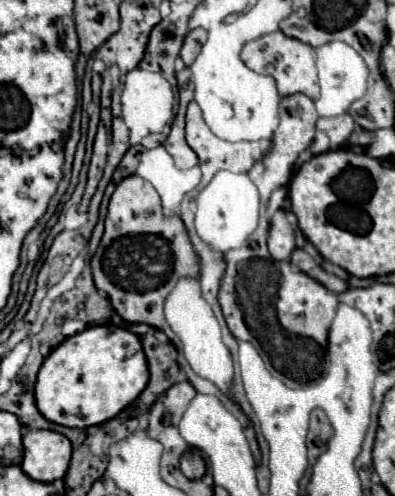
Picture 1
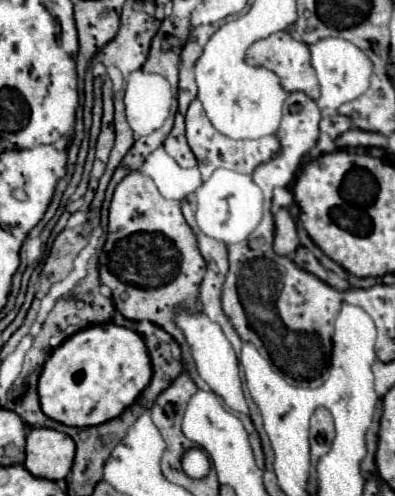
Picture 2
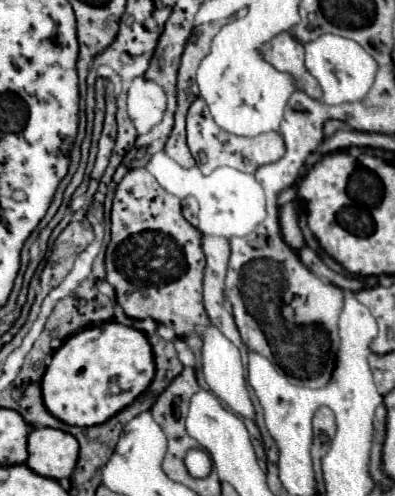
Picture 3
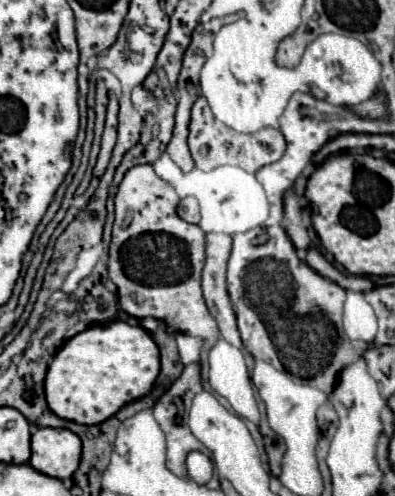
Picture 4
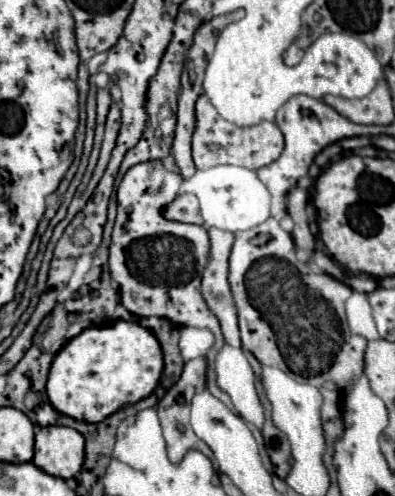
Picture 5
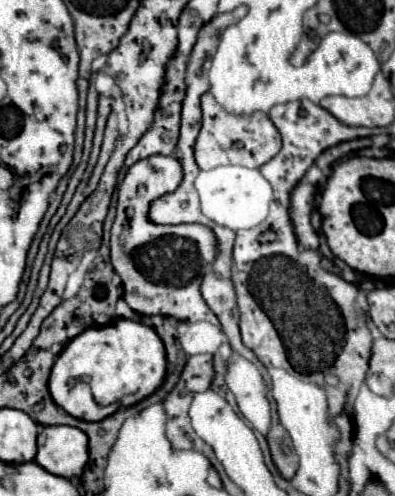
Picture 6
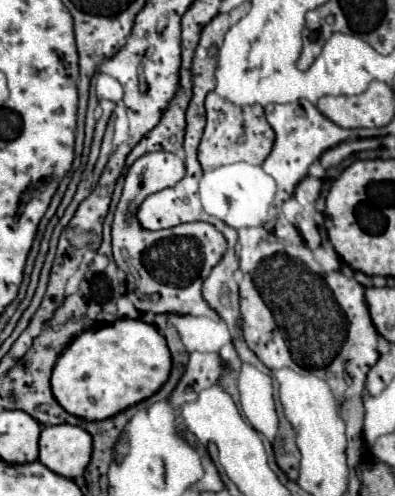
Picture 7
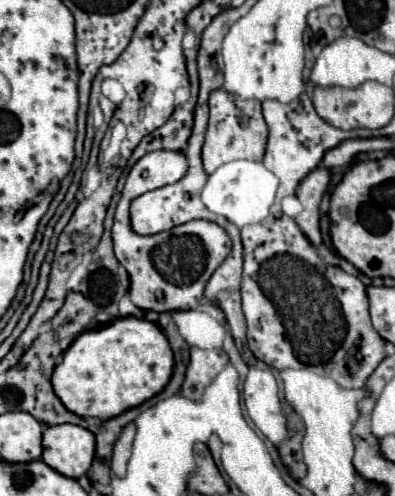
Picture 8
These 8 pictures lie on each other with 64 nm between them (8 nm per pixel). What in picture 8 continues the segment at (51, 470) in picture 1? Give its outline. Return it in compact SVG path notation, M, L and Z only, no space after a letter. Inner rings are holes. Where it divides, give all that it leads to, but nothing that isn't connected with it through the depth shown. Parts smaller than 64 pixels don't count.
M58 424L44 430L42 460L68 478L86 474L94 460L96 436L76 424Z

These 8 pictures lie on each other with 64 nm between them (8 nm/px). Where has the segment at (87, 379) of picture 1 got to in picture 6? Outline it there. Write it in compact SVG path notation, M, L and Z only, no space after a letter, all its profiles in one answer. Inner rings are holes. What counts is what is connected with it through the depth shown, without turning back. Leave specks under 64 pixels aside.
M118 318L110 326L88 328L80 336L72 338L68 342L68 346L56 358L48 386L50 386L52 400L60 408L64 408L70 416L80 418L80 420L88 420L88 422L98 422L98 420L108 418L110 414L114 414L120 408L134 406L140 400L148 398L164 382L166 364L168 364L166 362L166 350L164 350L164 344L162 344L162 340L154 328L150 328L142 322Z

